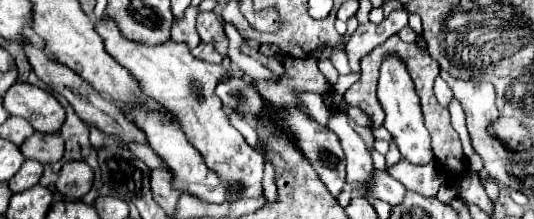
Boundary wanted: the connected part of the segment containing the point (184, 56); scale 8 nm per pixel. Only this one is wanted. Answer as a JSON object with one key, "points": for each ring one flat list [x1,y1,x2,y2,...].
{"points":[[106,16,94,24,94,30,104,40,108,54,114,60,118,60,124,68,128,68,132,76,140,82,142,90,150,98,160,102,160,106,164,106,176,118,176,122,180,122,184,134,200,150,206,164,212,170,216,170,224,180,242,184,242,194,230,200,262,194,262,176,264,176,262,154,256,152,252,146,248,146,244,136,234,126,230,126,220,98,214,94,220,76,230,70,228,56,224,56,222,64,210,64,200,58,194,58,188,46,184,46,184,42,168,40,160,46,130,42,124,38,124,34,120,34,116,22,112,22,112,18]]}

